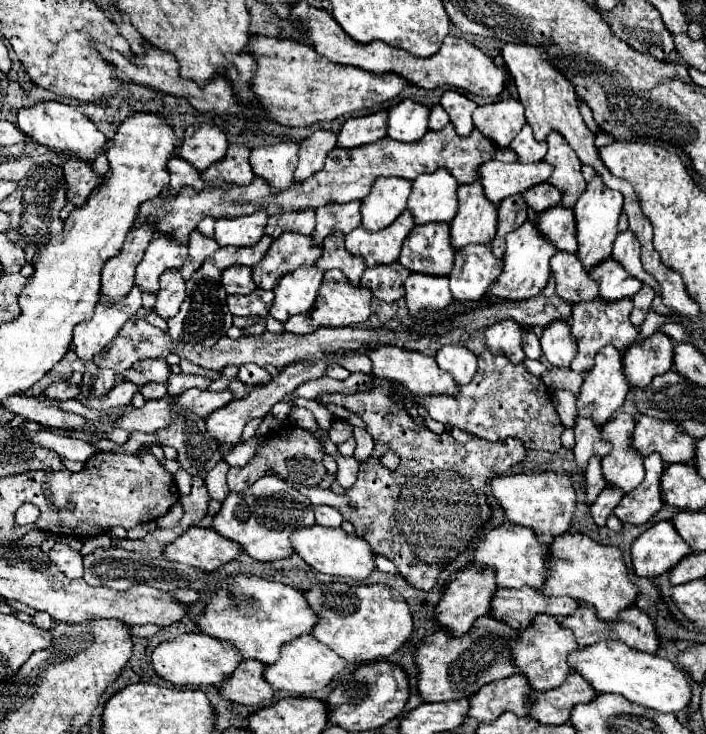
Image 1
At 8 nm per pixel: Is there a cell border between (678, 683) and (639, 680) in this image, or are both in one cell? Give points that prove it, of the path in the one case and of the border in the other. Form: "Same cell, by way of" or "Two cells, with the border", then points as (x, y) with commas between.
Same cell, by way of (652, 676)

